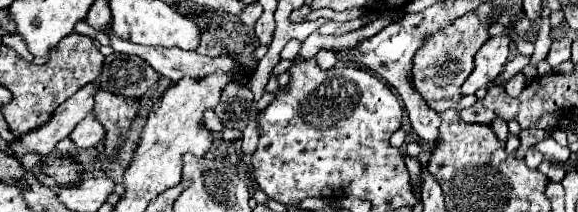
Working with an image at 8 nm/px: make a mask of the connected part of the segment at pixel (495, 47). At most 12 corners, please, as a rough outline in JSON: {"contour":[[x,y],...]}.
{"contour":[[491,37],[475,55],[463,95],[487,87],[503,71],[509,37]]}

